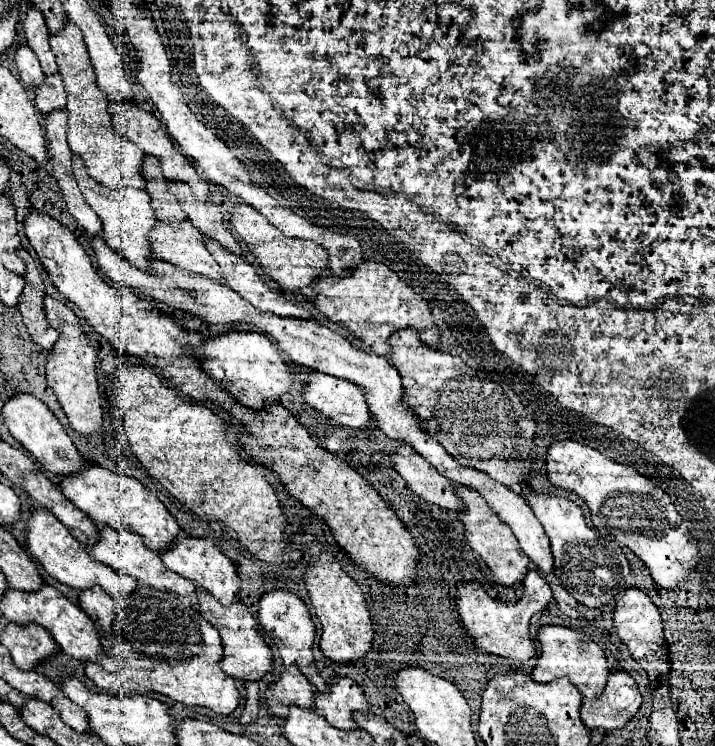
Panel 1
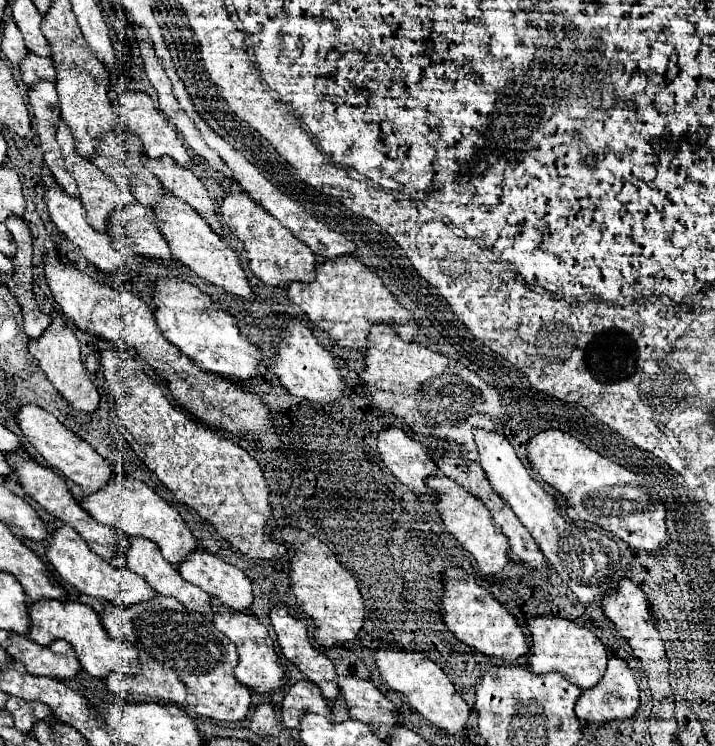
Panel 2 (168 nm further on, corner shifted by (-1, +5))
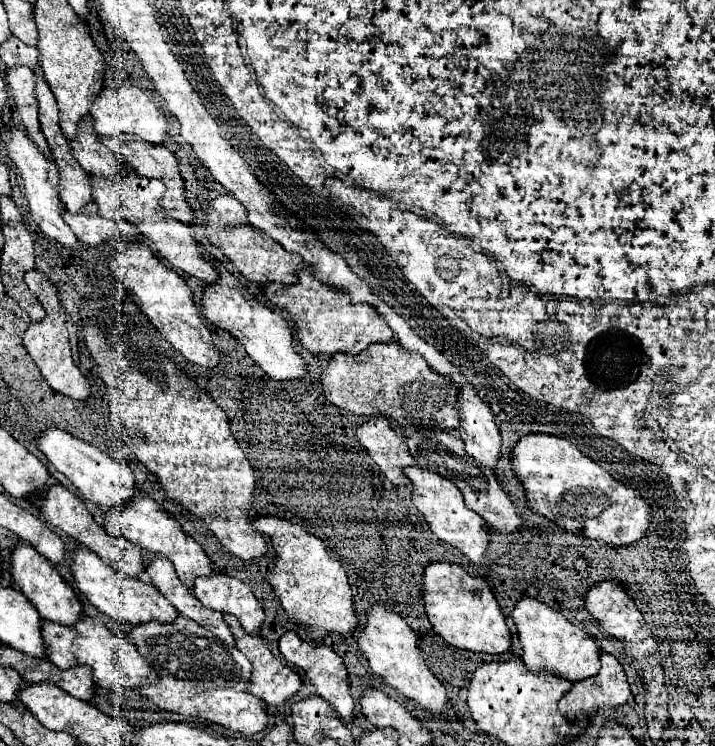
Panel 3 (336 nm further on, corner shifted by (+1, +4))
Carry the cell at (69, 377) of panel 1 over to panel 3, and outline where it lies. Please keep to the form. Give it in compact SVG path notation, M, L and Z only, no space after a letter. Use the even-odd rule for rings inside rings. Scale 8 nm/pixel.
M29 270L25 274L25 282L27 282L31 294L41 302L41 306L45 308L47 314L45 314L45 318L41 322L31 322L31 326L27 328L27 332L23 336L23 346L27 348L29 356L35 360L41 374L45 376L45 380L49 382L49 386L55 392L65 394L65 396L69 396L73 400L87 400L91 396L91 386L89 386L87 378L81 374L81 370L77 368L77 364L71 358L69 336L67 336L67 326L65 326L65 314L63 314L63 308L59 304L57 294L49 286L49 280L37 270Z

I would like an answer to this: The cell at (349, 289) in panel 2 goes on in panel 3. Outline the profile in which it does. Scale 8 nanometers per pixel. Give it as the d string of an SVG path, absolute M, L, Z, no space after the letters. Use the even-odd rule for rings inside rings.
M303 268L297 272L299 282L297 284L265 284L265 296L273 304L285 308L297 324L297 338L309 352L323 352L323 354L335 354L335 352L347 352L347 354L359 354L363 352L371 342L391 342L393 332L387 328L387 322L375 308L369 304L351 304L347 300L347 292L335 292L335 288L315 280L313 272L309 268Z

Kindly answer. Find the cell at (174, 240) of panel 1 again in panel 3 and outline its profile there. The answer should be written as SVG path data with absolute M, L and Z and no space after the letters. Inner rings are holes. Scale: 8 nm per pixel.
M95 202L87 204L79 214L65 212L63 220L77 234L77 238L87 246L99 246L113 238L125 240L125 242L139 240L139 232L133 224L121 222L121 220L107 220L99 216L99 208L95 208Z

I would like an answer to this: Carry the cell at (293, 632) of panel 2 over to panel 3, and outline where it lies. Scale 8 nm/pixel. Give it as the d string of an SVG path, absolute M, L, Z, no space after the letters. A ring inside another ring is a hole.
M285 632L281 638L279 638L279 652L283 654L283 658L291 664L295 664L297 668L303 668L307 672L307 678L311 680L311 684L317 688L317 694L321 698L325 698L331 708L337 712L337 716L343 720L343 722L349 722L353 718L353 708L355 708L355 702L351 698L351 692L349 692L349 680L347 680L347 670L345 670L345 664L341 660L339 654L335 654L329 646L309 646L307 642L303 642L297 632Z

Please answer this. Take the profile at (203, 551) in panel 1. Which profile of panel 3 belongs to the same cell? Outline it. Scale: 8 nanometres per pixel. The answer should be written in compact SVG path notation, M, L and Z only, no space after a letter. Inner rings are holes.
M211 572L211 576L195 578L191 590L203 606L229 612L239 618L245 632L259 634L259 626L265 618L263 608L259 606L251 586L245 582L221 572Z

